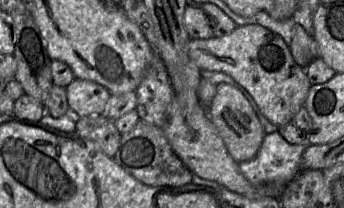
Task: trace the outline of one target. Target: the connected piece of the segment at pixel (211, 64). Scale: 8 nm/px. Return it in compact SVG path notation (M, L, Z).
M255 24L237 26L224 37L191 39L189 57L201 71L222 72L233 78L251 95L261 113L278 127L292 123L295 114L305 107L305 100L311 87L305 68L294 60L290 47L283 38L264 26Z

